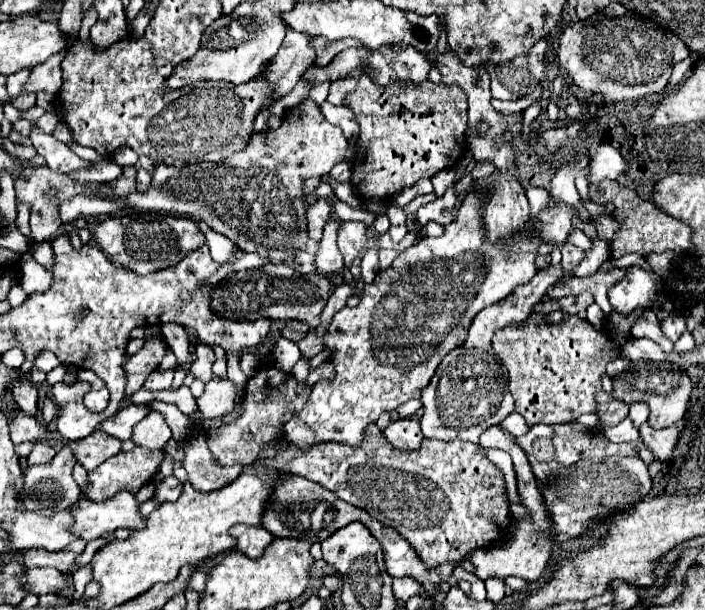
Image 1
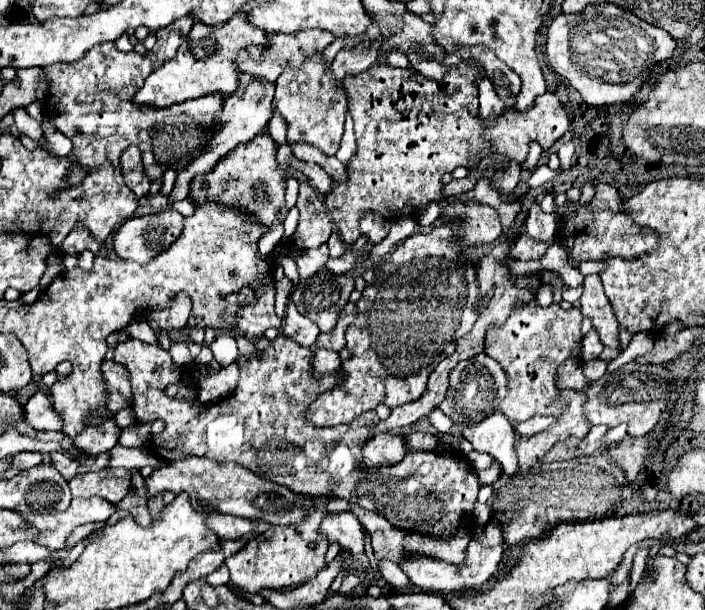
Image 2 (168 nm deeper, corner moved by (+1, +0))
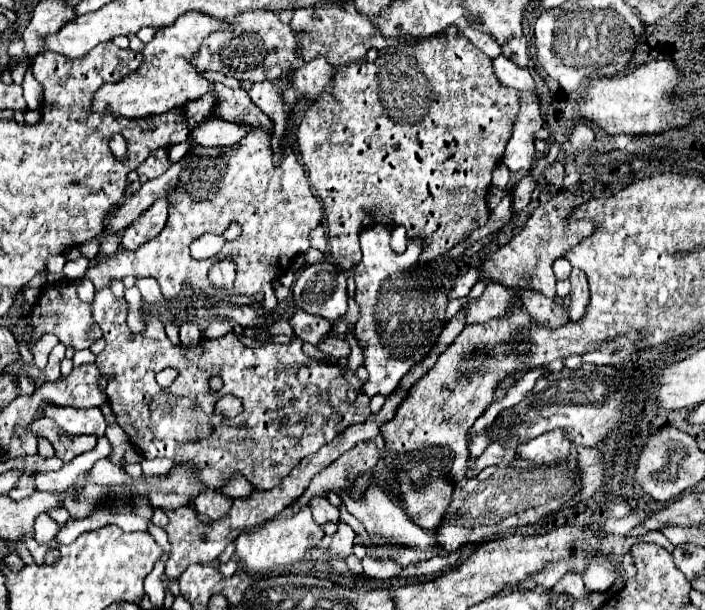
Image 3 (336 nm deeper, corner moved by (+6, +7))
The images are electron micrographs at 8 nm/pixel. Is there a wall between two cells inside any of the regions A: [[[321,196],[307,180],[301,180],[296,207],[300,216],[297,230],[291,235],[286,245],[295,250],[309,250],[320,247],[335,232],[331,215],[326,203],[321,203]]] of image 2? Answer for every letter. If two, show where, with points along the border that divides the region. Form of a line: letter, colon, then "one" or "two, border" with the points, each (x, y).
A: one

